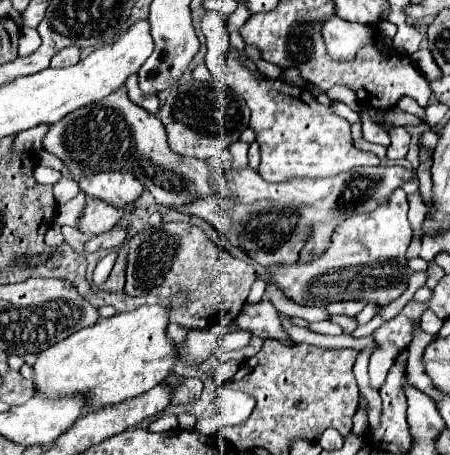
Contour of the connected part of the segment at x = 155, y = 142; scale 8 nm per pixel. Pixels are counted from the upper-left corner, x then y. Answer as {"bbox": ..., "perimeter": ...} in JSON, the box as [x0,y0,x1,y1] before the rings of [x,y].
{"bbox":[43,88,213,208],"perimeter":[[[119,88],[103,100],[67,114],[59,124],[51,124],[43,138],[43,148],[59,156],[77,178],[107,170],[133,170],[153,198],[169,208],[181,208],[193,200],[213,196],[209,162],[175,154],[169,148],[161,120],[133,104],[127,96],[127,88]]]}

